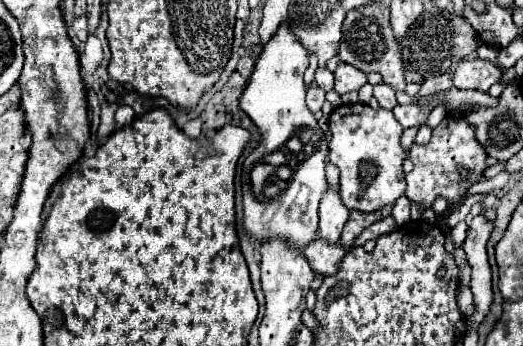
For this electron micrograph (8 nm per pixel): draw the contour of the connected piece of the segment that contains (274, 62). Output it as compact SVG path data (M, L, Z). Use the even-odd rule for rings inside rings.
M283 21L275 35L265 43L263 53L255 65L251 81L241 95L241 109L251 117L251 121L259 129L261 141L253 149L253 153L275 153L277 149L285 147L285 143L299 135L303 129L317 131L317 119L309 111L305 103L305 83L303 75L309 67L309 53L307 49L295 39L289 21Z

